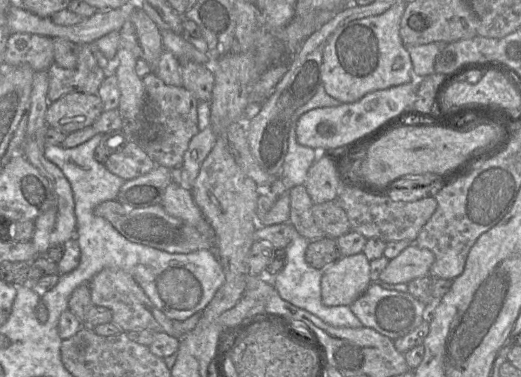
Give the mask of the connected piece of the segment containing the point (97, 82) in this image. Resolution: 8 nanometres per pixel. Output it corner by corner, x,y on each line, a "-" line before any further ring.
81,44
78,46
77,64
72,69
66,69
53,62
48,69
49,87
47,100
54,102
68,93
87,93
96,94
102,82
105,79
105,71
98,65
93,55
91,46

